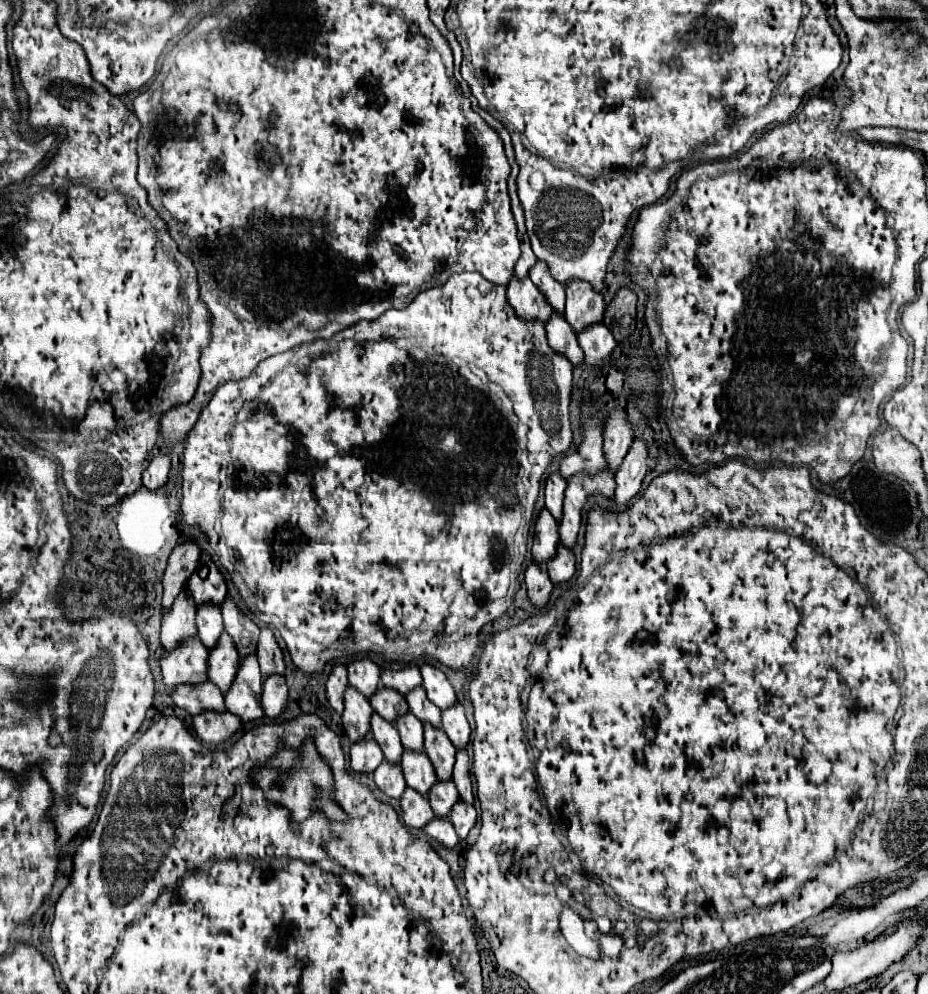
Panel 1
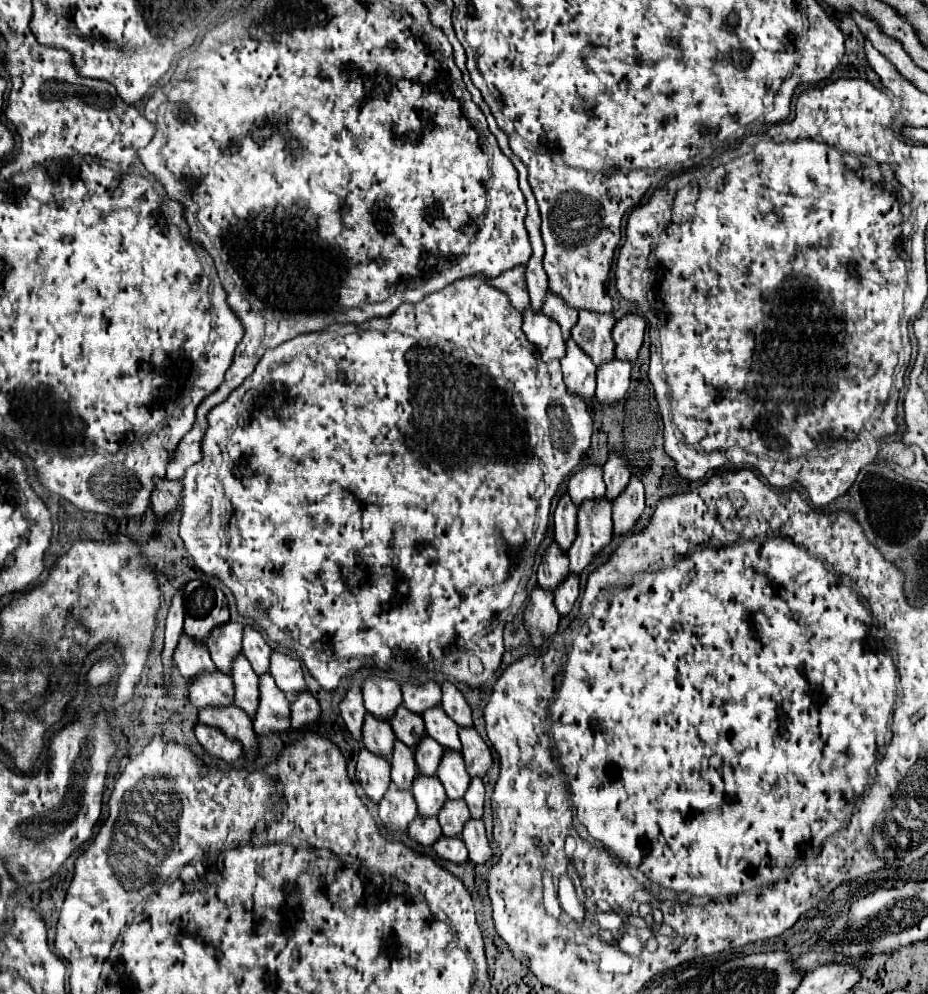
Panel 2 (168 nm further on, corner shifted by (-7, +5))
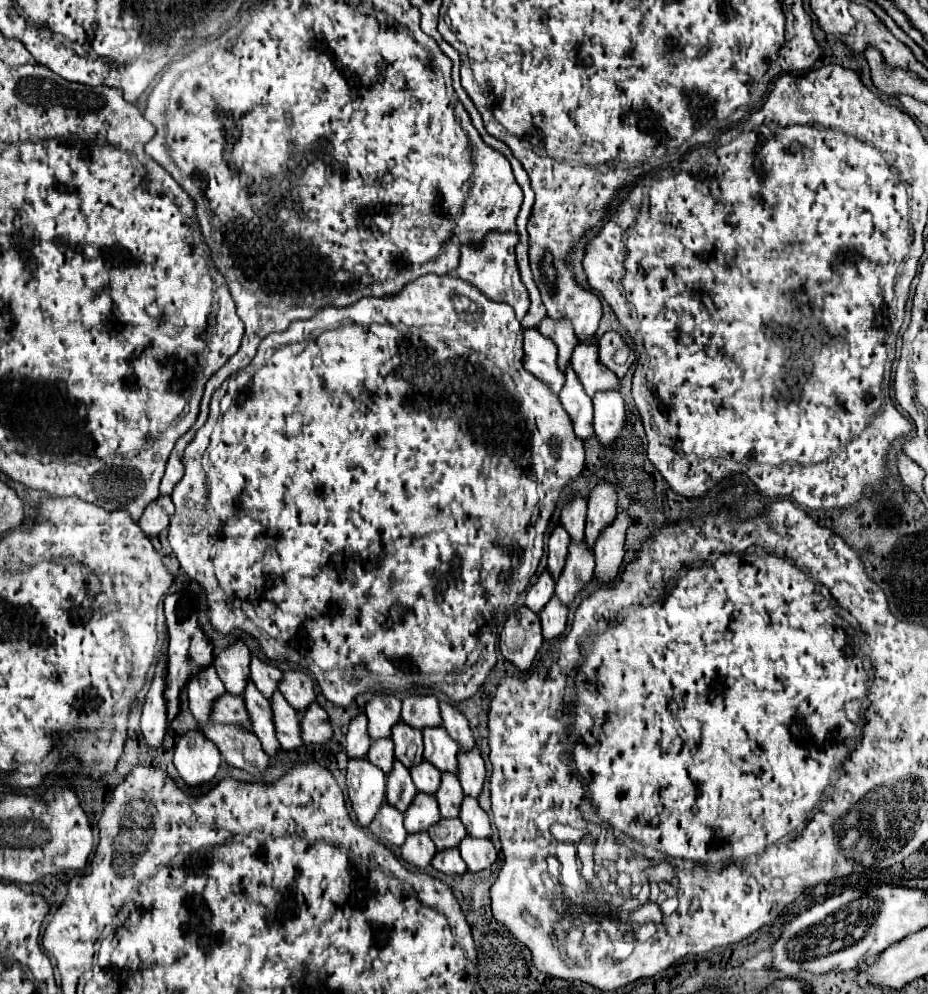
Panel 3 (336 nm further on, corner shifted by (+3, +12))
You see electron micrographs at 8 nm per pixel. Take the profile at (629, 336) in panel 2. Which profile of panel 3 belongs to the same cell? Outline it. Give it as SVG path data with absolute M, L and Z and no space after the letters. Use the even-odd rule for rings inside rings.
M606 332L598 340L598 360L618 378L622 378L628 372L630 364L636 360L636 356L618 332Z

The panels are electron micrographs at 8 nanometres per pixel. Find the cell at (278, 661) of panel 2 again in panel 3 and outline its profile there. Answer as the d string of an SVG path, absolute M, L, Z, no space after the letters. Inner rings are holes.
M300 670L284 672L284 680L280 684L280 692L292 704L292 708L296 708L298 712L304 712L310 704L316 702L312 676L306 674L306 672L300 672Z

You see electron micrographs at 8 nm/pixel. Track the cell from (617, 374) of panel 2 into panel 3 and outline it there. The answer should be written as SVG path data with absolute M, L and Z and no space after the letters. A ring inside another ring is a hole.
M598 392L592 402L596 438L602 448L612 448L626 424L624 400L620 392Z

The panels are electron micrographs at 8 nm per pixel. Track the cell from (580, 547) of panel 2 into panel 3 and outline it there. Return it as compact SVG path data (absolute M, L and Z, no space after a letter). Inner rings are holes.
M582 542L570 544L566 566L556 582L556 596L564 606L570 606L574 598L586 588L594 574L594 552Z

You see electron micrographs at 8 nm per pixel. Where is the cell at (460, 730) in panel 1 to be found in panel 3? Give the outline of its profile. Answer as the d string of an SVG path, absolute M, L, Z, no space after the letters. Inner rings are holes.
M474 748L472 752L460 752L458 754L458 778L464 788L464 796L478 798L482 792L482 784L486 778L484 770L484 760L480 756L480 750Z

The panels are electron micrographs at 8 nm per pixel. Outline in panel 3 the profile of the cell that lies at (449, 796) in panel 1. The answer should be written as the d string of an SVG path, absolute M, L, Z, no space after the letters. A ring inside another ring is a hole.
M458 818L440 820L428 830L428 834L434 840L436 850L448 850L448 848L458 848L462 838L466 836L466 828L462 828L462 822Z

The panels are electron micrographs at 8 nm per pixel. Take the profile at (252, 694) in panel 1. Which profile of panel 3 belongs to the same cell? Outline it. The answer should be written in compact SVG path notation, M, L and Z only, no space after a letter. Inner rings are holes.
M280 692L272 696L272 712L278 740L284 750L298 750L302 746L302 728L298 728L298 712L286 702Z

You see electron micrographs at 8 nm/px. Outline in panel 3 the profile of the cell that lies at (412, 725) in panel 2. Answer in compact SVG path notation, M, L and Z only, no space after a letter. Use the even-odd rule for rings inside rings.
M400 722L398 728L392 730L392 740L396 744L396 758L406 768L412 768L412 766L422 762L424 744L422 744L422 732L420 730Z

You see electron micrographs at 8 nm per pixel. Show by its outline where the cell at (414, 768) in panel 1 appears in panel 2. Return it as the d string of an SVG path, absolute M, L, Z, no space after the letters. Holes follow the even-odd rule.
M416 775L416 783L412 783L412 793L418 803L420 815L438 815L442 803L446 801L446 791L440 779L428 779L428 775Z

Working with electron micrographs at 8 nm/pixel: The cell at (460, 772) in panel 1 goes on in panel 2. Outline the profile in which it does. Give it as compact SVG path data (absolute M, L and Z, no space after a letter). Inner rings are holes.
M482 779L470 781L468 791L464 795L464 801L468 803L472 817L482 817L482 807L484 807L484 783L482 783Z

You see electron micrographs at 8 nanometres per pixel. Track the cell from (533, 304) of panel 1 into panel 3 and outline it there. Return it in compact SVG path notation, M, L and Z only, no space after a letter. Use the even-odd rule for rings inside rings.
M524 330L524 368L558 396L564 374L556 364L556 346L538 330Z

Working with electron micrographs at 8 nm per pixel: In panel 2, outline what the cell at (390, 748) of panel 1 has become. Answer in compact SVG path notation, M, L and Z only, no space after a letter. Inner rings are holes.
M396 739L396 747L390 755L390 765L392 765L392 783L398 789L410 789L416 777L414 751L410 747L404 747L404 743Z

